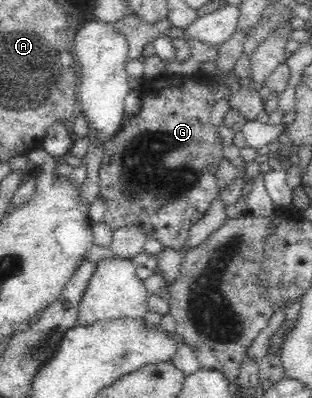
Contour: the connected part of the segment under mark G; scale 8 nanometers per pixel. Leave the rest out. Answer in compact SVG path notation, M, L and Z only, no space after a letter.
M186 74L181 77L169 75L163 78L141 80L142 85L137 90L139 91L140 100L142 100L142 107L140 107L140 110L132 119L128 119L128 121L122 124L119 127L119 131L112 135L105 143L104 159L100 167L101 188L99 191L100 196L108 204L108 211L104 215L104 222L114 229L129 225L140 226L143 230L146 230L146 236L148 238L156 237L162 246L180 250L185 247L185 243L188 241L190 227L204 217L204 214L208 211L212 203L212 199L218 197L221 191L220 187L216 184L216 172L224 155L222 153L222 138L220 138L216 126L212 124L212 111L213 109L217 109L217 104L220 101L227 98L231 90L226 80L215 85L214 83L210 83L210 81L206 81L204 77L192 77L192 75Z

